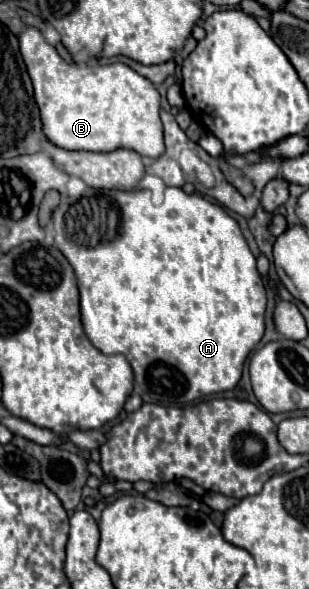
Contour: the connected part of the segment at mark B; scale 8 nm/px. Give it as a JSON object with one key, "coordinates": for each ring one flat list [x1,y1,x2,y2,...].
{"coordinates":[[24,28,20,38,20,52,26,70,34,84,36,104,42,114,46,138,66,150,112,152,130,148,140,156,156,160,164,152,162,122,160,122,160,94,150,80,134,72,122,62,108,66,68,64,50,46,38,28]]}

